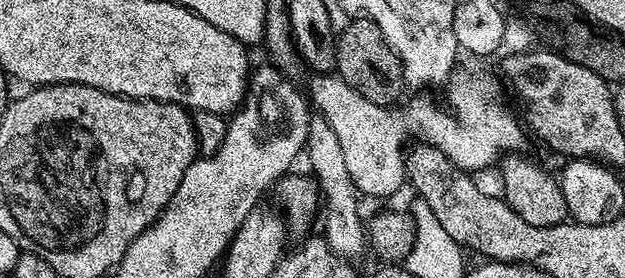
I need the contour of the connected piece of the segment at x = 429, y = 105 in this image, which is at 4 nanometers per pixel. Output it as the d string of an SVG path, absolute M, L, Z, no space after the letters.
M460 71L447 84L453 115L433 99L413 99L406 107L380 107L355 93L355 89L336 73L312 76L308 98L316 114L323 116L327 125L335 129L335 137L339 137L339 145L343 148L347 173L351 173L351 181L362 196L393 195L401 186L406 186L405 157L409 135L417 135L413 137L437 147L456 167L470 173L478 173L493 162L494 166L506 153L522 150L527 131L522 120L518 116L516 119L512 109L501 100L502 84L481 71Z

